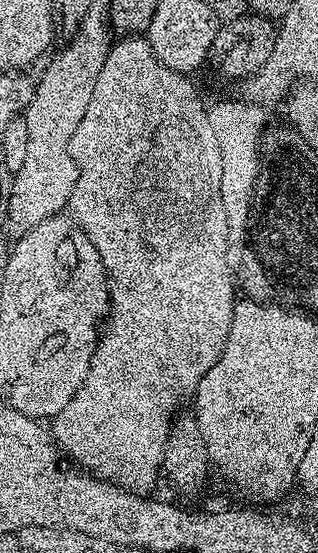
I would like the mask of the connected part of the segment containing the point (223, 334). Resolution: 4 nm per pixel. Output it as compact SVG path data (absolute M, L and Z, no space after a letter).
M126 36L118 39L116 43L110 47L107 54L107 62L103 62L103 70L99 70L99 79L95 81L95 94L91 94L91 103L87 106L87 114L83 114L79 126L75 126L75 134L71 134L71 142L69 143L69 153L71 158L77 162L77 185L73 191L73 197L69 199L69 208L71 209L72 219L77 225L85 231L87 238L91 238L91 242L95 246L95 250L99 250L99 258L105 267L105 274L109 277L109 311L107 319L104 321L103 327L100 329L97 337L97 349L91 360L91 366L87 370L87 378L83 378L83 386L75 394L75 398L71 398L71 402L67 402L67 406L63 406L63 410L58 416L52 417L51 435L58 448L76 467L92 474L94 477L110 482L116 482L121 486L137 486L133 484L153 484L157 480L157 472L162 471L163 461L165 458L165 447L167 446L167 438L169 431L173 425L175 417L178 415L181 403L185 399L192 397L196 393L199 382L203 378L203 374L207 374L207 370L211 370L211 366L215 366L215 362L219 362L219 354L223 354L223 346L227 342L227 334L231 330L231 318L233 317L233 305L235 303L235 295L233 296L233 288L235 292L235 272L229 269L229 251L231 245L229 243L229 227L227 226L227 210L223 210L223 154L219 154L219 141L215 139L215 130L211 130L211 118L209 117L209 108L207 104L201 101L201 96L197 93L197 88L192 84L190 77L183 72L176 72L167 66L163 66L163 62L159 62L159 58L155 58L155 54L151 50L148 39L141 36Z

